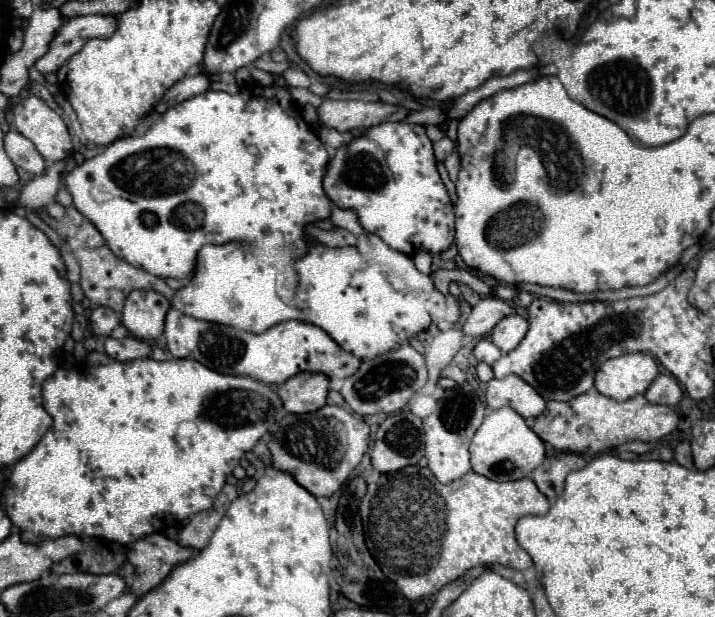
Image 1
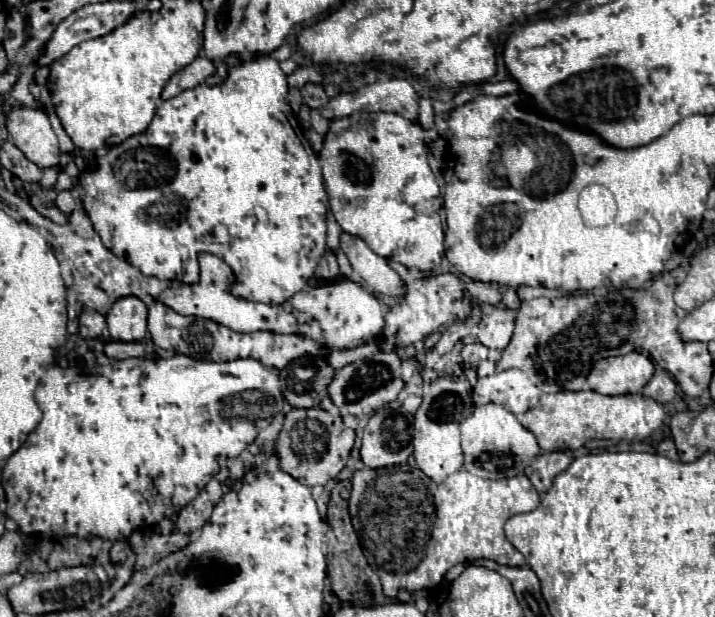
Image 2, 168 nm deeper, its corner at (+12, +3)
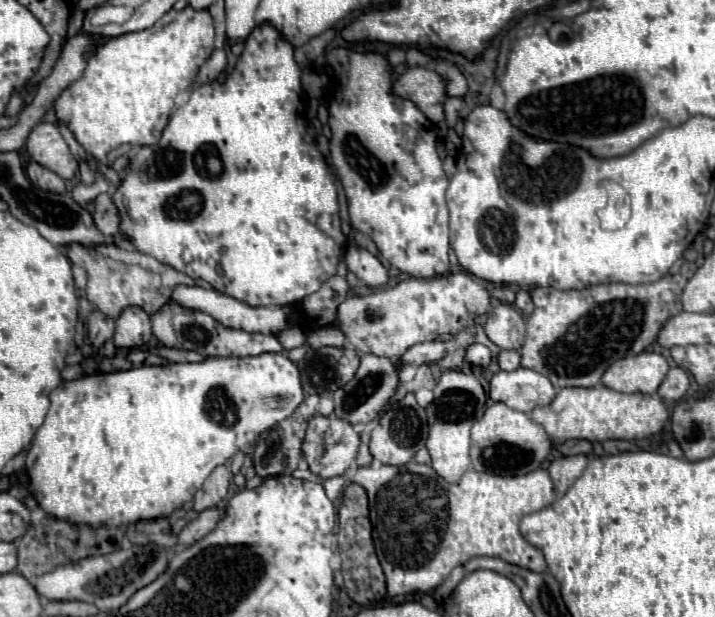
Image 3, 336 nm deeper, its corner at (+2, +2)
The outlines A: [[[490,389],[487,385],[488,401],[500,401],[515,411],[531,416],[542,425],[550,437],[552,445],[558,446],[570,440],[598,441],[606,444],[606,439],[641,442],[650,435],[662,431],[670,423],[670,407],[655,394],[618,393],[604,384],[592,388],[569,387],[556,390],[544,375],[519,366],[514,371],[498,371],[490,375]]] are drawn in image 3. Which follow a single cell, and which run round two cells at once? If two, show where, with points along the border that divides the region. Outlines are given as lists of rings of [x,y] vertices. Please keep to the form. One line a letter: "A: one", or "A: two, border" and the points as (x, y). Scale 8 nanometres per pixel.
A: two, border (557, 390), (548, 404), (537, 406), (531, 412), (531, 415)

